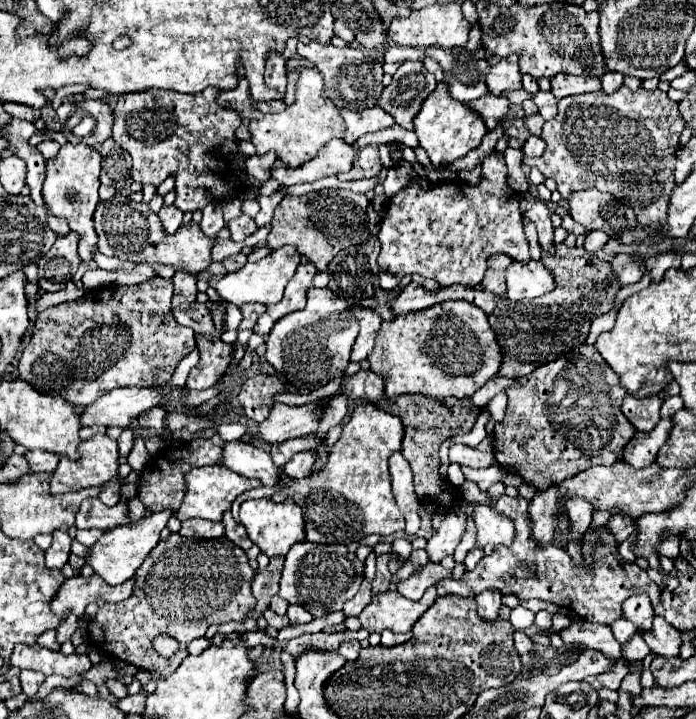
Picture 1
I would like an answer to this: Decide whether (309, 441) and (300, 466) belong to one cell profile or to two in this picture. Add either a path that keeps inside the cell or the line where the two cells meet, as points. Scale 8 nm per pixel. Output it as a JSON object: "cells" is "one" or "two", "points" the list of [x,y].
{"cells":"two","points":[[283,468],[284,465],[288,463],[288,461],[292,460],[292,457],[294,457],[294,455],[297,455],[298,453],[304,451],[313,451]]}

